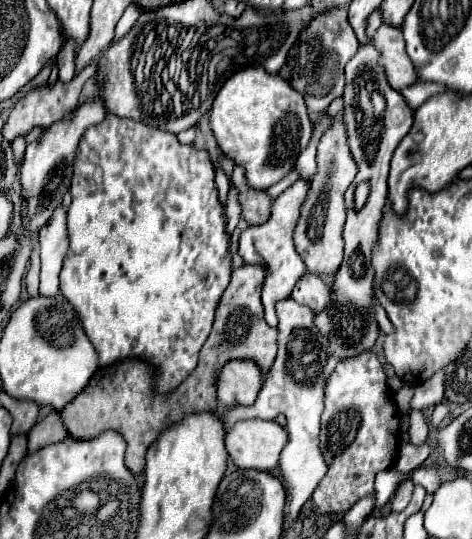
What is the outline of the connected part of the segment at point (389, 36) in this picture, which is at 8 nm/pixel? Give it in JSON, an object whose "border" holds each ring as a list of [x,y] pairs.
{"border":[[[382,24],[374,34],[374,46],[380,52],[378,64],[384,68],[386,80],[394,90],[402,90],[416,82],[416,70],[406,56],[406,44],[400,28]]]}

